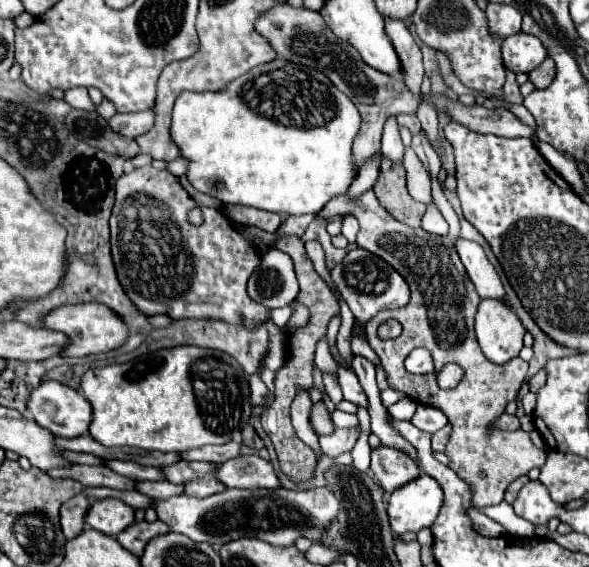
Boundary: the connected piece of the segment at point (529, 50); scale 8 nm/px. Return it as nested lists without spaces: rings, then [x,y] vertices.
[[[515,33],[503,41],[503,61],[513,73],[531,73],[547,57],[543,43],[529,33]]]

